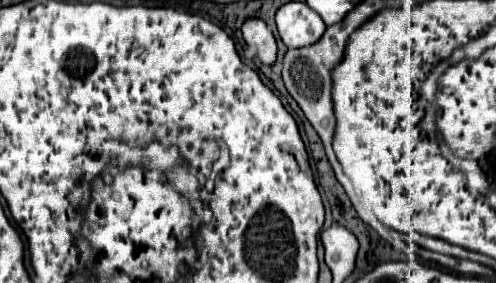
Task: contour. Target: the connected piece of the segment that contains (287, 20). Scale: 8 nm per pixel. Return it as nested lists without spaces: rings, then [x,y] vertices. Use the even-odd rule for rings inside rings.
[[[289,2],[277,10],[277,30],[287,48],[313,46],[323,36],[325,24],[307,4]]]

